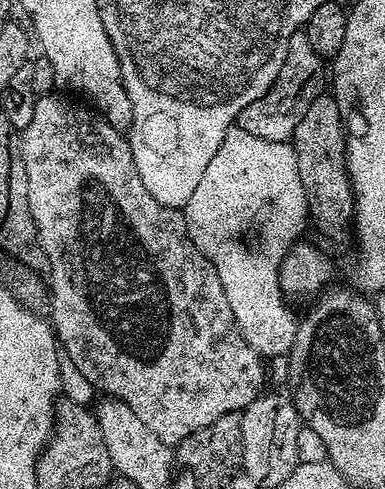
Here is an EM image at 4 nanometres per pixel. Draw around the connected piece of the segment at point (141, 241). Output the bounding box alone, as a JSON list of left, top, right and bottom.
[19,94,266,446]

